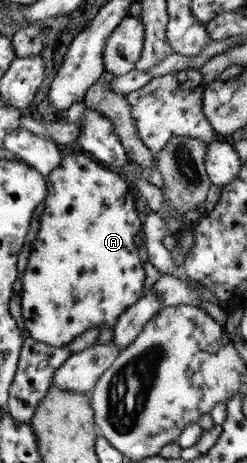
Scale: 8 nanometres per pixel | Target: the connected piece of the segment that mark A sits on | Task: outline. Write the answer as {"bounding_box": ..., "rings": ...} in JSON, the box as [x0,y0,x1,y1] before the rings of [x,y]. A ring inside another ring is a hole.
{"bounding_box":[21,153,145,347],"rings":[[[66,153],[62,162],[49,175],[45,176],[47,180],[47,197],[45,197],[45,210],[39,216],[39,229],[36,239],[31,243],[32,256],[27,260],[25,272],[21,278],[22,290],[22,313],[24,328],[29,332],[33,339],[49,346],[60,347],[67,345],[77,336],[83,334],[88,328],[99,326],[99,328],[111,328],[114,330],[115,323],[127,308],[130,308],[137,299],[143,297],[143,286],[145,284],[145,270],[143,268],[144,257],[141,247],[138,244],[140,239],[142,224],[141,215],[137,211],[137,201],[135,201],[135,188],[133,185],[119,174],[110,170],[109,166],[104,166],[95,161],[88,154]]]}

